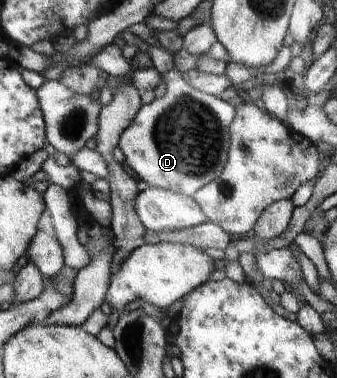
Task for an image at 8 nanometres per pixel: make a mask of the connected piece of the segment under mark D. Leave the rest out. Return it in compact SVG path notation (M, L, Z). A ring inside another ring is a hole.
M176 68L162 74L161 79L166 83L166 93L140 107L135 119L120 135L117 145L124 153L130 170L144 180L146 186L177 190L180 194L193 197L198 190L220 177L225 170L229 154L229 126L233 122L236 108L215 95L189 86Z

